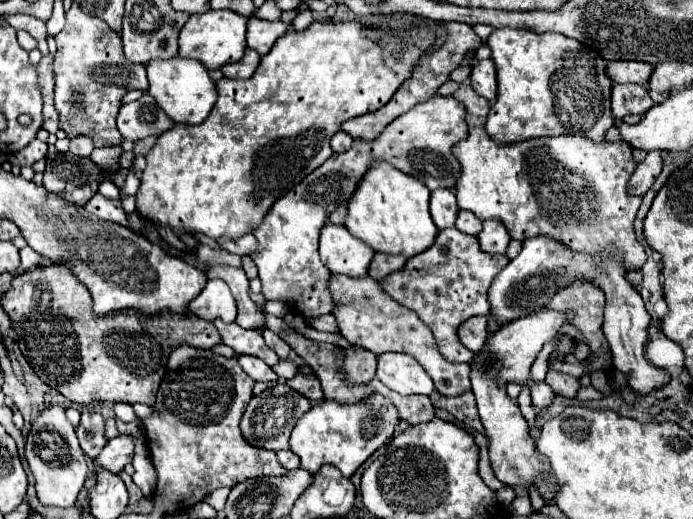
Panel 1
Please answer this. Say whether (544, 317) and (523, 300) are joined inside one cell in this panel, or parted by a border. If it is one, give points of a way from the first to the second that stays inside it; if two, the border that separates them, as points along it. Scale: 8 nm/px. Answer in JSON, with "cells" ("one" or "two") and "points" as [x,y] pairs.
{"cells":"two","points":[[504,323],[509,323],[514,319],[525,317],[527,314],[533,313],[540,307],[548,306]]}

